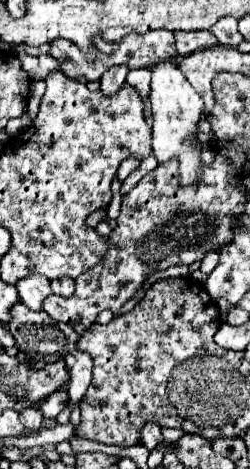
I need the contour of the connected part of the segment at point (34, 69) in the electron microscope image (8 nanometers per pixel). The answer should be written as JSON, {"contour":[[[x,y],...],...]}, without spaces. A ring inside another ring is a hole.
{"contour":[[[16,47],[16,51],[18,51],[18,57],[22,61],[22,67],[28,71],[28,75],[34,81],[44,81],[52,71],[58,69],[58,61],[54,61],[54,57],[50,57],[50,55],[32,57],[32,55],[26,55],[20,47]]]}

